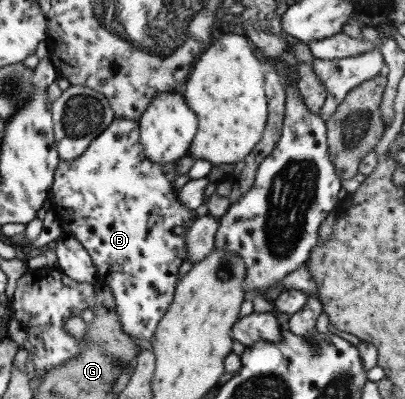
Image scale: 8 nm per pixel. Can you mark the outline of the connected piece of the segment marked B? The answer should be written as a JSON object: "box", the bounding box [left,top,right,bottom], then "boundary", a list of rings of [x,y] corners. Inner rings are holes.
{"box":[49,117,197,343],"boundary":[[[121,117],[114,118],[114,120],[98,135],[90,144],[81,157],[71,161],[71,163],[59,161],[58,166],[54,172],[54,183],[50,189],[49,202],[51,203],[50,209],[57,215],[61,223],[61,231],[64,235],[73,236],[83,244],[83,247],[89,252],[93,264],[97,270],[97,280],[100,284],[104,284],[111,288],[115,304],[117,304],[117,314],[121,320],[123,331],[127,335],[138,337],[139,339],[146,339],[153,343],[153,334],[157,323],[161,321],[163,315],[167,311],[175,288],[178,282],[179,266],[185,261],[187,255],[187,247],[185,247],[185,236],[187,230],[191,228],[191,224],[197,219],[195,211],[191,211],[189,207],[185,207],[185,203],[181,203],[179,199],[179,190],[175,189],[172,184],[177,178],[177,163],[153,163],[144,156],[142,145],[140,144],[140,124],[135,119],[123,119]],[[185,225],[185,231],[182,235],[176,235],[173,232],[175,227]]]}

